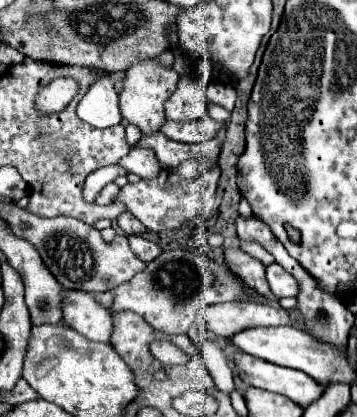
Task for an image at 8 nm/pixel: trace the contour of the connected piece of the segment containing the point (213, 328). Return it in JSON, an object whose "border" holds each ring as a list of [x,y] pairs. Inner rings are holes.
{"border":[[[224,302],[202,308],[198,324],[204,324],[210,332],[228,338],[236,332],[258,326],[292,326],[292,318],[280,306],[258,302]]]}

